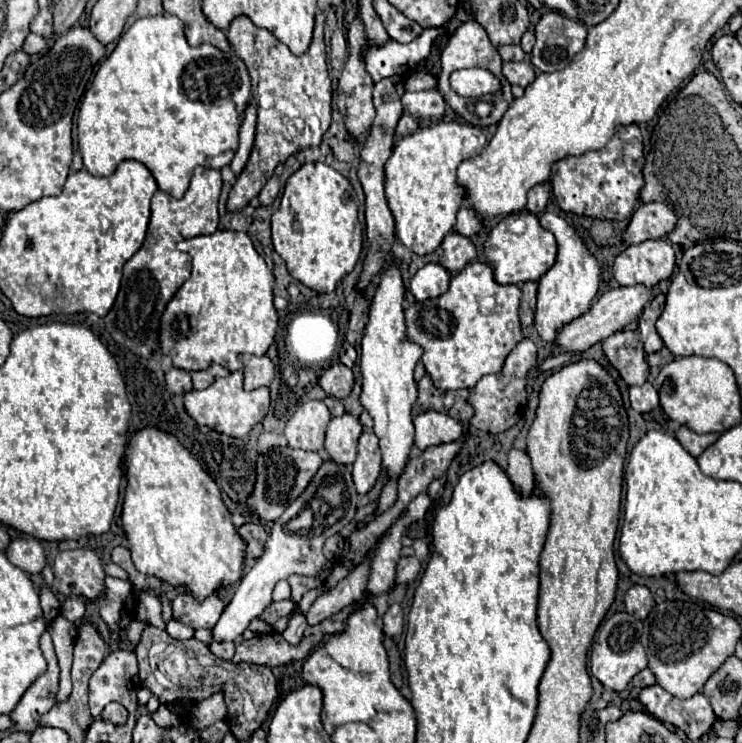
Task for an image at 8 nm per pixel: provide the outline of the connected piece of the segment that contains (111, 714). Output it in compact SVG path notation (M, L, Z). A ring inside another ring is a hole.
M111 702L104 709L102 716L104 720L110 721L117 726L123 726L127 720L127 710L119 702Z

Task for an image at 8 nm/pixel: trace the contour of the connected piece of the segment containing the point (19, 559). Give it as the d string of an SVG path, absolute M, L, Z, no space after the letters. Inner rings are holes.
M15 538L5 554L27 574L39 574L45 566L45 550L37 538Z

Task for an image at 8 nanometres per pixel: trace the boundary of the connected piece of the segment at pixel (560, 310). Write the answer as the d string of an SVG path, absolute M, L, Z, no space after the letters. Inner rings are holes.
M545 212L539 216L539 222L543 228L547 228L549 232L555 234L557 244L559 244L557 262L539 280L537 310L535 310L535 328L541 336L541 340L545 340L549 346L553 346L557 340L557 332L565 324L569 324L569 320L575 320L577 316L583 316L585 312L589 312L593 298L597 296L597 290L599 290L599 278L601 278L599 274L601 272L599 272L597 260L587 252L581 238L573 232L573 228L563 218L559 218L557 214Z

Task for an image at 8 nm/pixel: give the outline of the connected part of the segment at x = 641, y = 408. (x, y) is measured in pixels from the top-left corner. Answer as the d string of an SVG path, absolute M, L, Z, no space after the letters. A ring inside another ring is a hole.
M645 382L643 386L631 386L629 400L631 400L633 410L637 410L637 412L649 412L659 404L657 390L649 382Z

